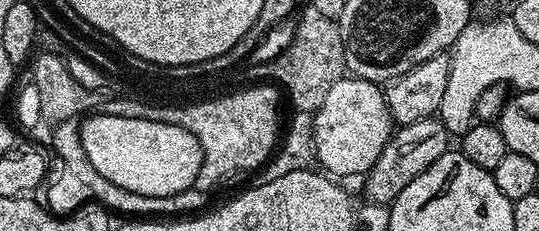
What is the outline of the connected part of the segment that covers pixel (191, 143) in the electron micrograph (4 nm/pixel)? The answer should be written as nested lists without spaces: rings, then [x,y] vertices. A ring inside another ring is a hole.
[[[103,110],[97,113],[98,116],[89,114],[80,121],[79,135],[83,150],[87,154],[87,162],[95,166],[100,179],[115,186],[123,186],[123,190],[131,190],[131,194],[149,195],[151,198],[166,198],[168,195],[179,194],[180,191],[196,185],[197,175],[203,166],[203,150],[195,134],[191,134],[183,126],[175,126],[167,122],[117,117]]]

